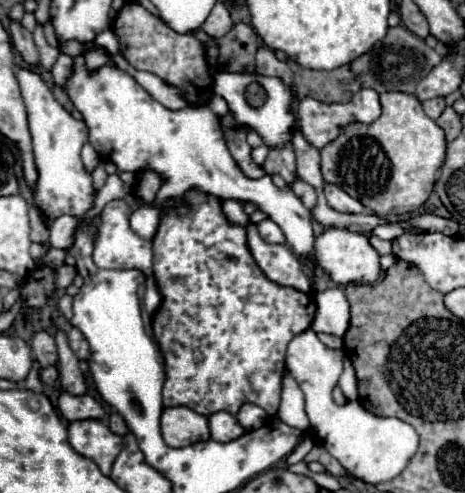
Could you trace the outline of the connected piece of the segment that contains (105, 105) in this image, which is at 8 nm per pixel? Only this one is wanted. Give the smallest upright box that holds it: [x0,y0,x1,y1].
[66,56,318,268]

